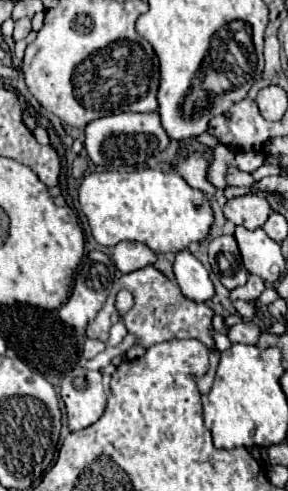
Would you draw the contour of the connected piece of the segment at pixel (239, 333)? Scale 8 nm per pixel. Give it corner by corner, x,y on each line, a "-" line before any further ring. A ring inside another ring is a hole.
243,321
239,325
233,325
229,331
229,339
233,343
245,343
245,345
257,345
259,335
261,333
253,321

